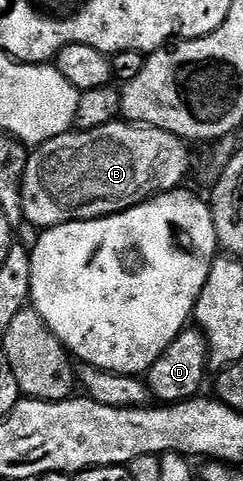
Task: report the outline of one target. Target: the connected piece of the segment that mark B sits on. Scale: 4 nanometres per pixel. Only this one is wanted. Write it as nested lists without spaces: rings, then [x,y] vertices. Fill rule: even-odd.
[[[117,120],[93,130],[73,128],[66,134],[46,140],[29,153],[22,181],[24,217],[39,228],[47,228],[121,214],[139,202],[177,189],[188,174],[187,149],[184,139],[176,138],[170,132],[127,120]]]

